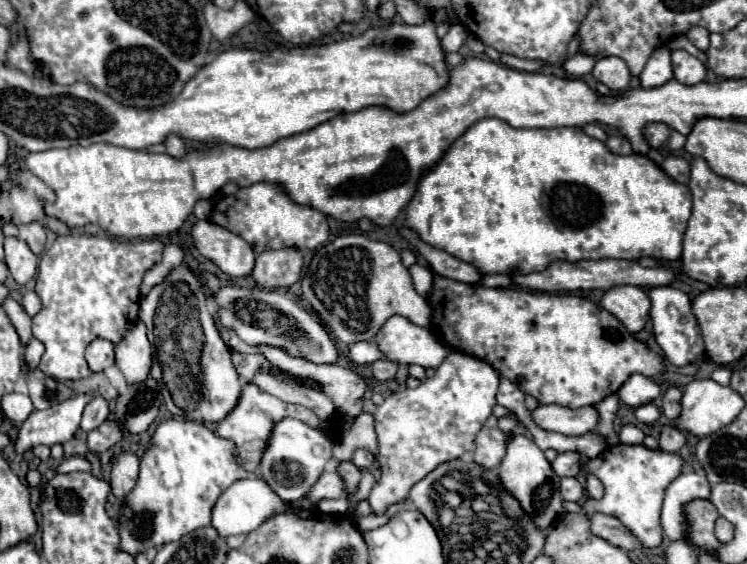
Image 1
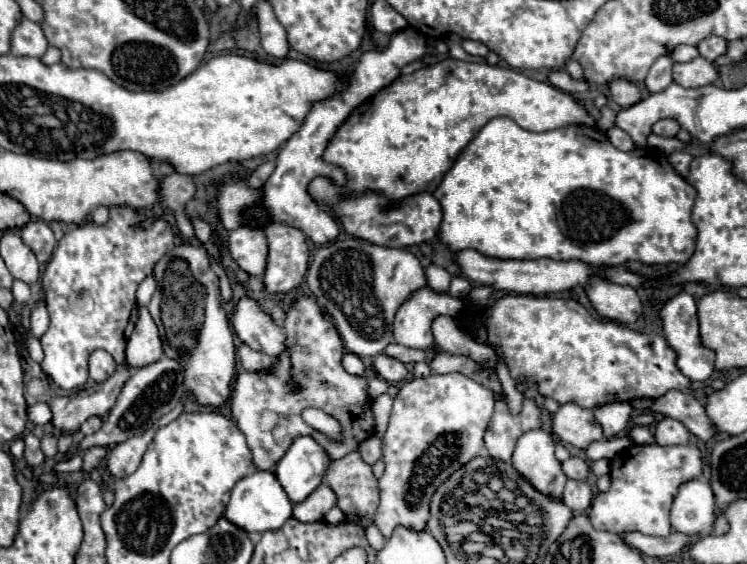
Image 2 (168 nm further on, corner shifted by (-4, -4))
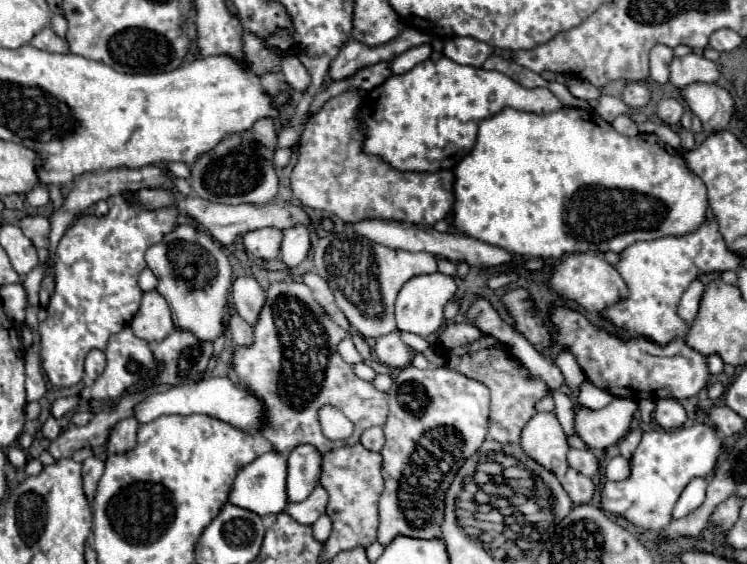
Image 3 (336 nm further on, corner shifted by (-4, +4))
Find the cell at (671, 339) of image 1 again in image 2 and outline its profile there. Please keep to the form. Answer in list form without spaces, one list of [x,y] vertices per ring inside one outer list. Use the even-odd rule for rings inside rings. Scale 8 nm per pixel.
[[[679,292],[677,296],[669,298],[669,300],[659,308],[659,318],[661,318],[663,336],[667,338],[667,344],[677,352],[677,366],[679,366],[679,370],[681,370],[687,378],[691,378],[691,380],[707,380],[707,378],[711,376],[711,372],[713,372],[715,352],[701,344],[699,324],[697,324],[697,322],[691,322],[691,324],[687,326],[687,324],[681,320],[681,314],[697,314],[695,300],[693,300],[693,296],[689,296],[687,292]]]

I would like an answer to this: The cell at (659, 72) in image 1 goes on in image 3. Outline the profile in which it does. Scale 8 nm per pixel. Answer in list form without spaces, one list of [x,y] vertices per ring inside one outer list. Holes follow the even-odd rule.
[[[655,44],[651,48],[651,78],[659,84],[669,80],[669,62],[673,60],[673,50],[663,44]]]

